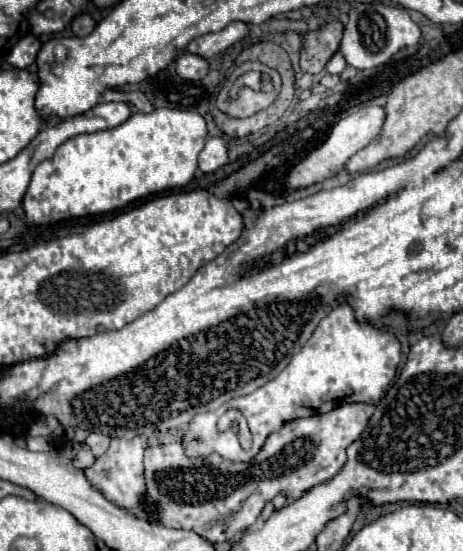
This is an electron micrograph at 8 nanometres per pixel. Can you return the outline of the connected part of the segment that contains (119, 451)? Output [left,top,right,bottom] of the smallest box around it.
[84,437,150,515]

